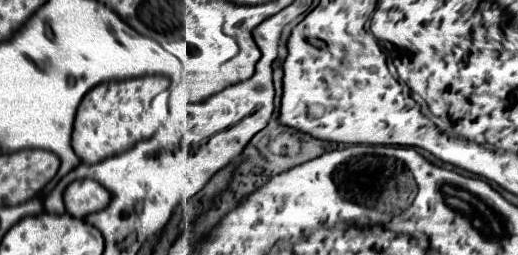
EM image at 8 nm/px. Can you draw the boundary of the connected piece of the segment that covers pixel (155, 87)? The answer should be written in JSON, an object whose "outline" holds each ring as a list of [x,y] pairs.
{"outline":[[[140,76],[128,80],[110,80],[92,88],[78,106],[72,132],[72,148],[78,158],[86,164],[96,164],[108,156],[132,148],[140,140],[152,138],[158,130],[158,120],[150,118],[150,102],[168,86],[170,80],[166,76]]]}

